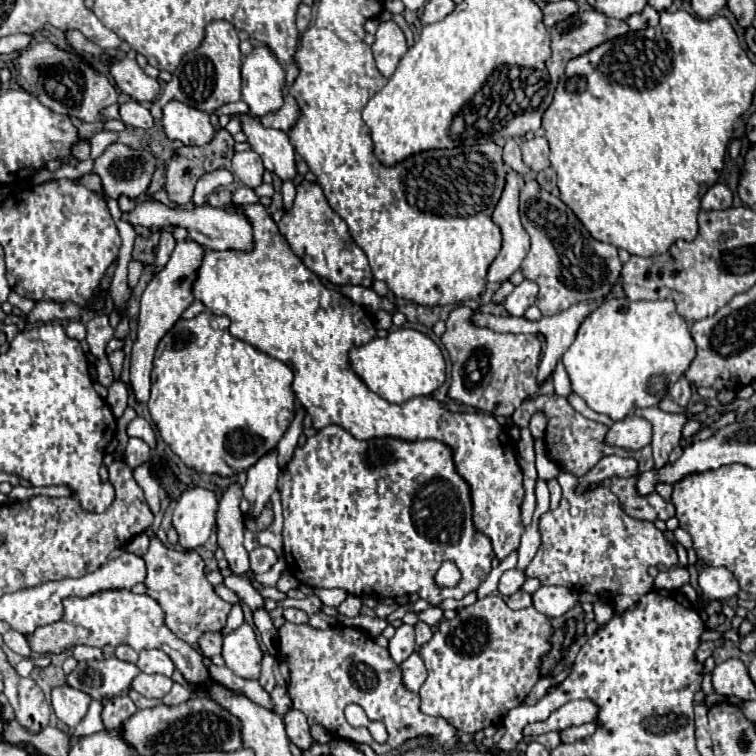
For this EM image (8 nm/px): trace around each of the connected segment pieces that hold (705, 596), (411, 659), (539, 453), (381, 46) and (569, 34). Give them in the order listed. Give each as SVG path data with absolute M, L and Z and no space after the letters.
M726 568L702 570L698 576L698 584L702 592L702 596L698 598L698 608L704 608L714 600L728 600L730 596L736 596L740 590L734 574Z
M412 652L400 666L402 666L404 686L412 692L418 692L420 686L424 684L424 680L426 680L426 666L424 666L420 654Z
M534 438L534 450L536 450L536 470L538 470L538 478L542 480L552 480L560 474L560 468L556 462L550 460L546 444L540 438Z
M392 20L380 22L378 32L376 32L376 40L372 44L372 50L374 50L374 58L376 58L378 70L386 78L390 78L394 74L400 58L408 50L404 32L398 28L396 22L392 22Z
M588 10L588 12L578 12L572 14L570 18L562 20L560 24L550 28L550 40L552 40L552 56L546 60L546 68L552 76L552 80L560 80L564 76L564 68L572 58L578 58L582 54L586 54L588 50L600 46L602 42L608 42L616 36L622 36L628 32L628 24L624 20L616 20L610 16L604 16L598 10Z

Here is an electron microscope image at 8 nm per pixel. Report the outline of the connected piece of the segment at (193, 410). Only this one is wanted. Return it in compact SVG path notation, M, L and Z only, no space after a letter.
M208 310L190 320L180 318L158 344L152 370L152 396L148 400L150 416L172 452L198 472L220 476L248 470L260 456L272 450L290 426L296 408L292 392L294 372L266 352L232 338L228 326L228 316L216 316Z

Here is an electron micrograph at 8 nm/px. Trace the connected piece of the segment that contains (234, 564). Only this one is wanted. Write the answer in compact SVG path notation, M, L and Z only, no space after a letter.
M232 482L222 490L220 508L216 516L216 536L218 548L224 550L230 570L234 574L244 574L248 570L248 552L242 546L244 536L244 514L240 512L242 486Z

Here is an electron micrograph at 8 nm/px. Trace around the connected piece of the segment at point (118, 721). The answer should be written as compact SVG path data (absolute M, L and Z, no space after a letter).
M116 696L104 702L104 710L102 710L102 722L106 728L118 728L122 726L132 714L136 712L134 702L130 700L130 696Z

